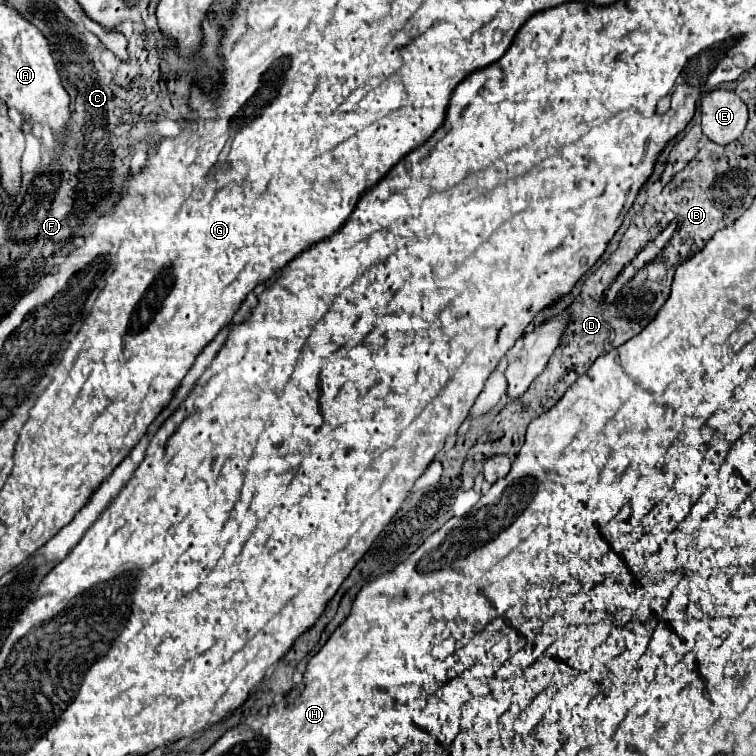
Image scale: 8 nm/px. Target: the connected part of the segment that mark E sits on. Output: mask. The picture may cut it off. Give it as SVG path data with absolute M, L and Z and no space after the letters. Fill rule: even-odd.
M717 88L701 98L701 126L709 140L729 144L747 126L747 106L735 92Z

